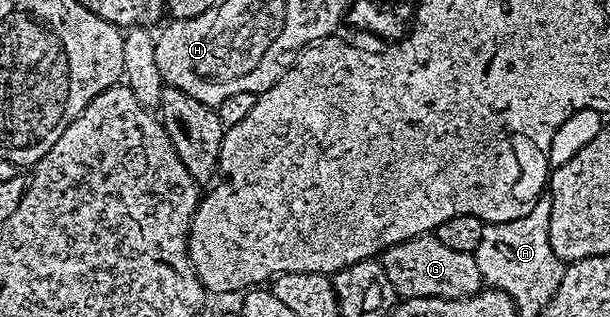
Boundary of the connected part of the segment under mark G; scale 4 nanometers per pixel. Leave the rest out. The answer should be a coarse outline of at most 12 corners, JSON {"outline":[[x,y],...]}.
{"outline":[[432,232],[389,245],[382,262],[424,300],[475,298],[475,253]]}

